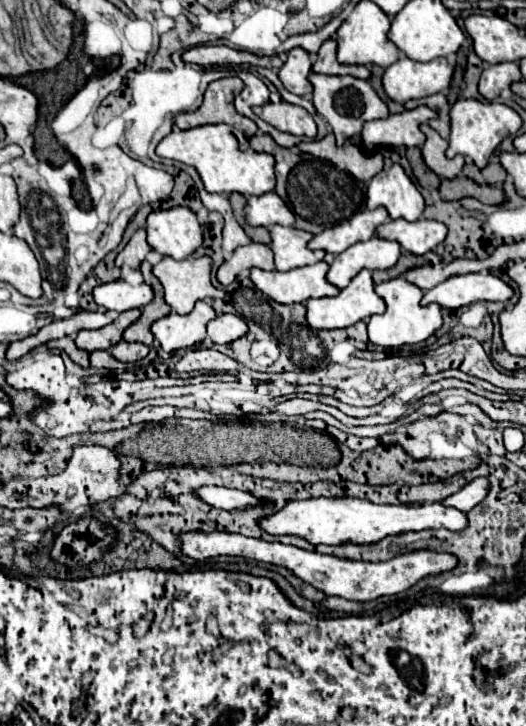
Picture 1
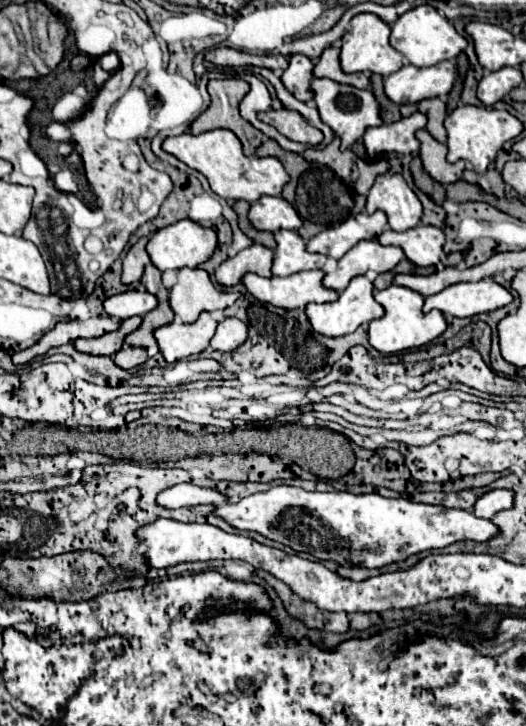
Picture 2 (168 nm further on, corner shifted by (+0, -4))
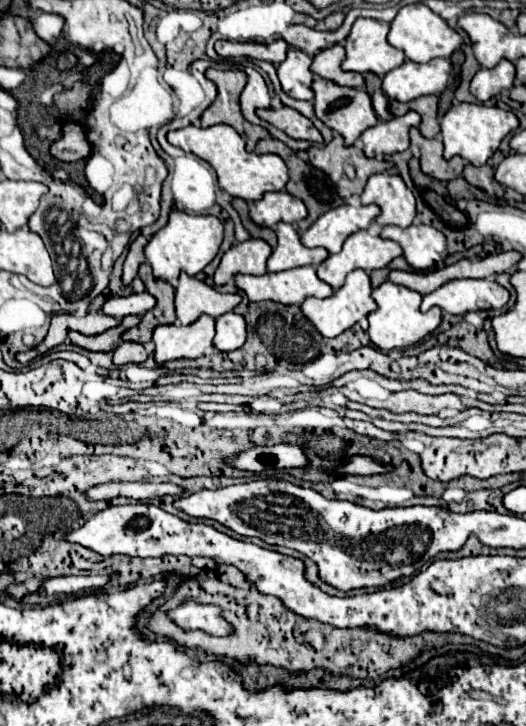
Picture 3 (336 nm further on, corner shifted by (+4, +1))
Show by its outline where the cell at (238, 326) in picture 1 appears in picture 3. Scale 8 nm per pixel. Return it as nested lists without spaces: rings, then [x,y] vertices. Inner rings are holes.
[[[226,312],[216,318],[216,336],[214,346],[222,352],[232,352],[242,348],[246,342],[246,322],[236,312]]]

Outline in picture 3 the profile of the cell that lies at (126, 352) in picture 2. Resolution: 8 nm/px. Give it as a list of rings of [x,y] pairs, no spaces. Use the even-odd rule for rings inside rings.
[[[122,342],[114,352],[112,352],[112,360],[114,360],[114,364],[132,364],[132,362],[136,362],[136,364],[140,364],[140,362],[144,362],[148,358],[148,352],[146,352],[146,348],[142,346],[142,344],[138,344],[138,342]]]

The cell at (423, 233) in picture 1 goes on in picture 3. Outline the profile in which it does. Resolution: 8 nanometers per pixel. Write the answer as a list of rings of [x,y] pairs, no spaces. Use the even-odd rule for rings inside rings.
[[[412,224],[404,230],[398,226],[384,226],[382,238],[398,242],[404,250],[406,262],[414,270],[430,270],[444,264],[446,238],[434,226]]]

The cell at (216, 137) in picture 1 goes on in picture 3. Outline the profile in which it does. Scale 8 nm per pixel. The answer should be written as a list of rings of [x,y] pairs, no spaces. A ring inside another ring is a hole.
[[[216,124],[210,128],[186,126],[182,130],[168,132],[168,142],[182,148],[184,152],[196,154],[202,160],[206,160],[216,170],[220,188],[234,198],[260,200],[266,192],[284,190],[284,186],[288,182],[288,168],[280,156],[276,156],[276,154],[258,156],[254,152],[246,152],[242,136],[234,128],[228,128],[228,124]]]

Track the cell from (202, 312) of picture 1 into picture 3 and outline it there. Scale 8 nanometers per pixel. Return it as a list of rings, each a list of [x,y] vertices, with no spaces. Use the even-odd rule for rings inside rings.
[[[200,316],[188,326],[158,326],[154,330],[154,358],[158,364],[182,358],[198,358],[206,352],[206,348],[212,346],[214,334],[214,318],[210,316]]]

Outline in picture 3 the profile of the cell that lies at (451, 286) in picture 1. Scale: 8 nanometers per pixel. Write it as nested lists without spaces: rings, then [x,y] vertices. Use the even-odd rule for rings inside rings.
[[[450,280],[422,300],[422,312],[440,306],[448,314],[466,314],[472,310],[502,308],[508,302],[508,290],[494,280]]]

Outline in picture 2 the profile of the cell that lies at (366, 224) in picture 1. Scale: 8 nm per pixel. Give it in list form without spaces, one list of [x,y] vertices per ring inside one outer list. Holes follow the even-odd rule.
[[[376,211],[372,215],[358,213],[346,219],[336,227],[328,227],[316,237],[308,241],[310,253],[322,253],[334,259],[340,259],[348,249],[352,249],[358,241],[372,241],[388,227],[388,219],[384,211]]]

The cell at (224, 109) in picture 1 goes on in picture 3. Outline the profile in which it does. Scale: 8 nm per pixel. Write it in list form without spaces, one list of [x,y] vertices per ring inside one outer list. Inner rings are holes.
[[[206,70],[206,78],[212,80],[218,88],[216,102],[202,114],[202,126],[214,126],[214,124],[228,124],[236,128],[236,132],[248,140],[246,134],[246,120],[240,112],[240,90],[244,88],[246,74],[242,70]]]

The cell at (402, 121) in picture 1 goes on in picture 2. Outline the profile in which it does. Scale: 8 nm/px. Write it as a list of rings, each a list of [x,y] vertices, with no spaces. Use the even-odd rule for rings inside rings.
[[[414,113],[394,123],[384,123],[380,127],[366,129],[364,145],[368,157],[378,157],[382,153],[416,153],[420,149],[420,141],[416,139],[416,131],[426,125],[424,113]]]

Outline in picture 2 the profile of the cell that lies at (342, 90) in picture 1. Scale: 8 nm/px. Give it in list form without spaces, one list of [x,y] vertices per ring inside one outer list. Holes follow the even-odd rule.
[[[312,79],[312,91],[316,95],[314,99],[320,111],[320,119],[342,139],[342,149],[348,149],[354,141],[358,141],[368,127],[378,127],[384,123],[380,115],[380,105],[368,89],[356,89],[332,79]]]

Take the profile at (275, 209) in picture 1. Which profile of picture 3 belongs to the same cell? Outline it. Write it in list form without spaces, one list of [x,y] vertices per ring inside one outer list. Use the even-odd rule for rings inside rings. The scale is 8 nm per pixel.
[[[286,190],[268,192],[268,194],[264,194],[262,200],[248,202],[248,204],[250,204],[250,218],[258,226],[266,226],[266,228],[270,228],[278,222],[292,224],[292,222],[298,222],[308,216],[304,202],[300,198],[288,194]]]

